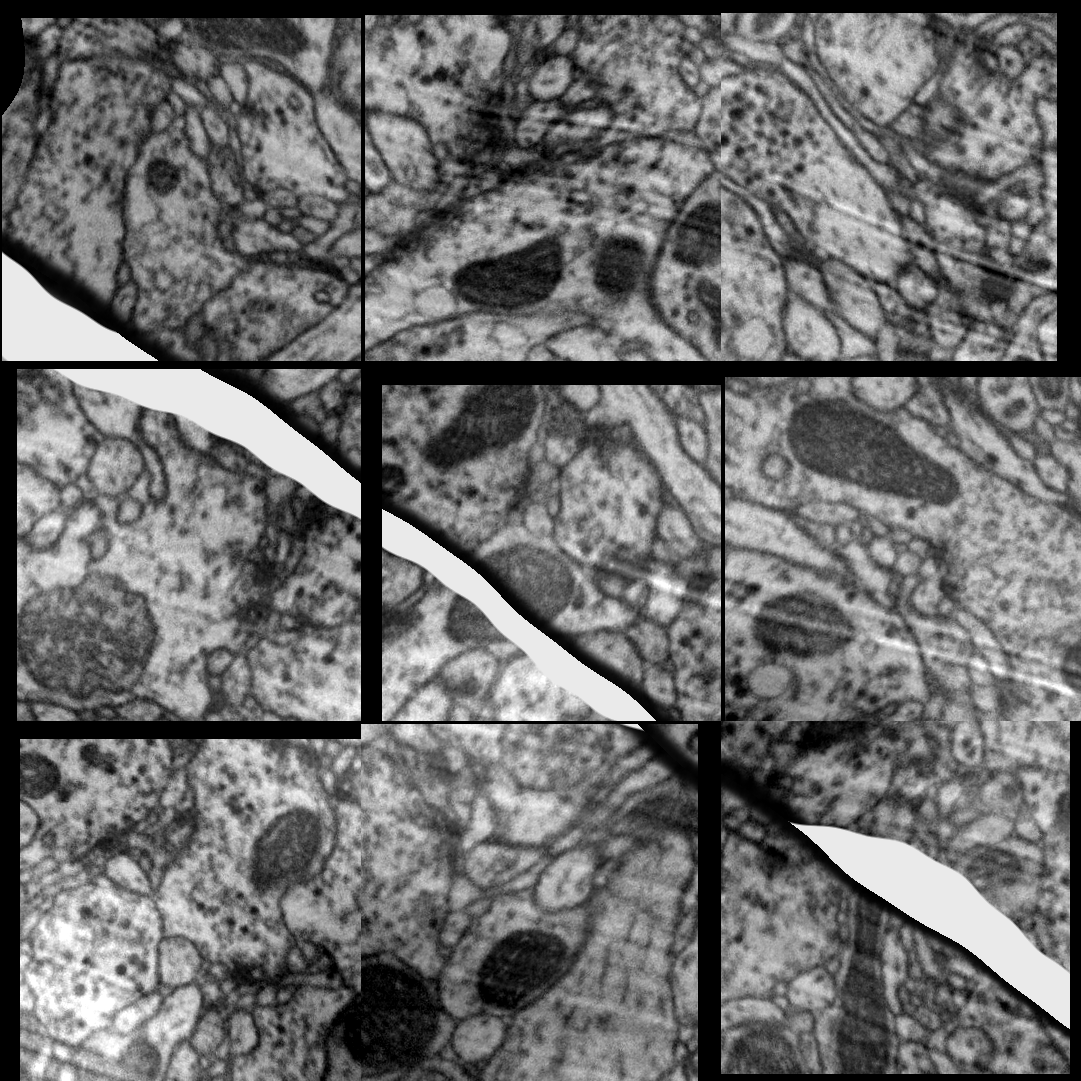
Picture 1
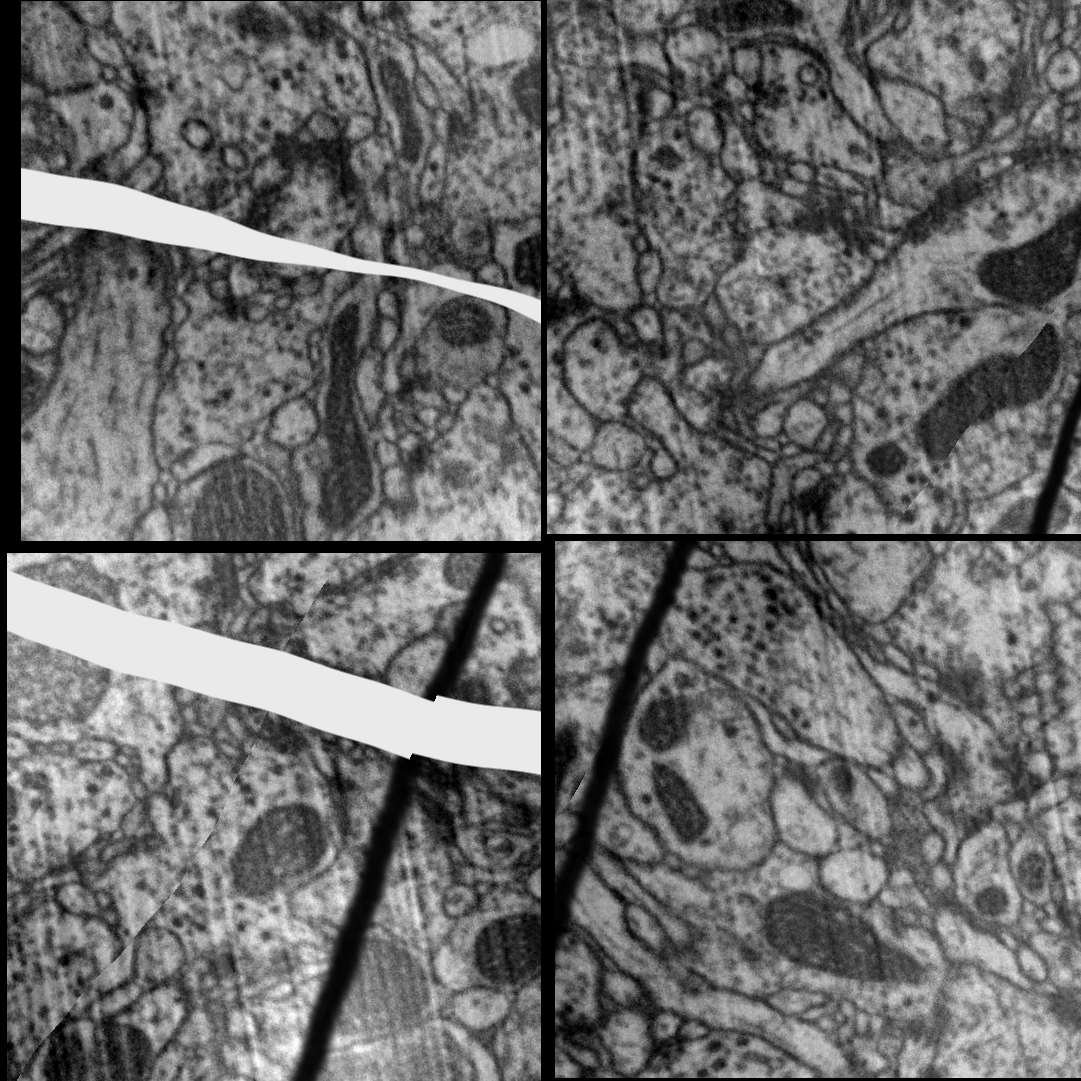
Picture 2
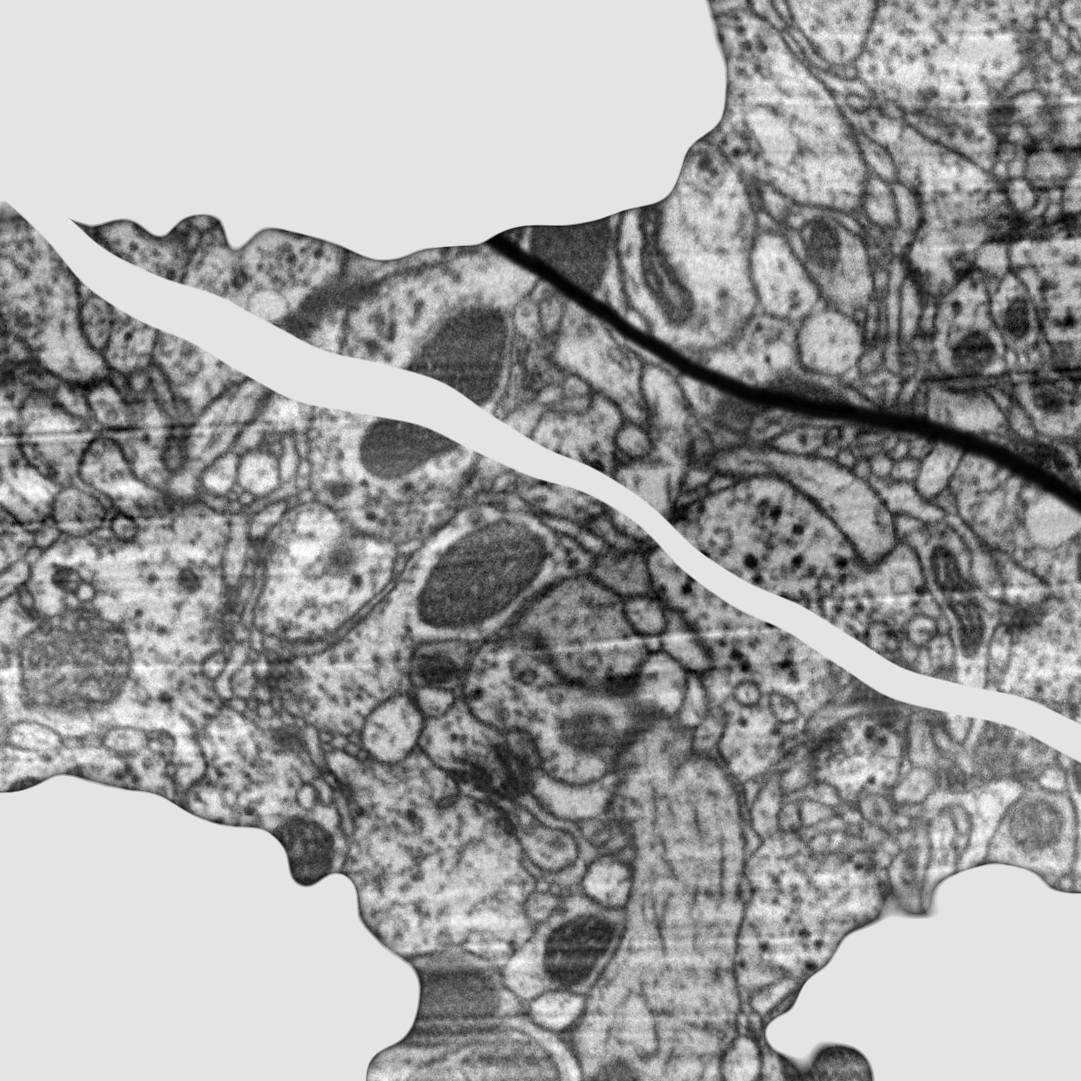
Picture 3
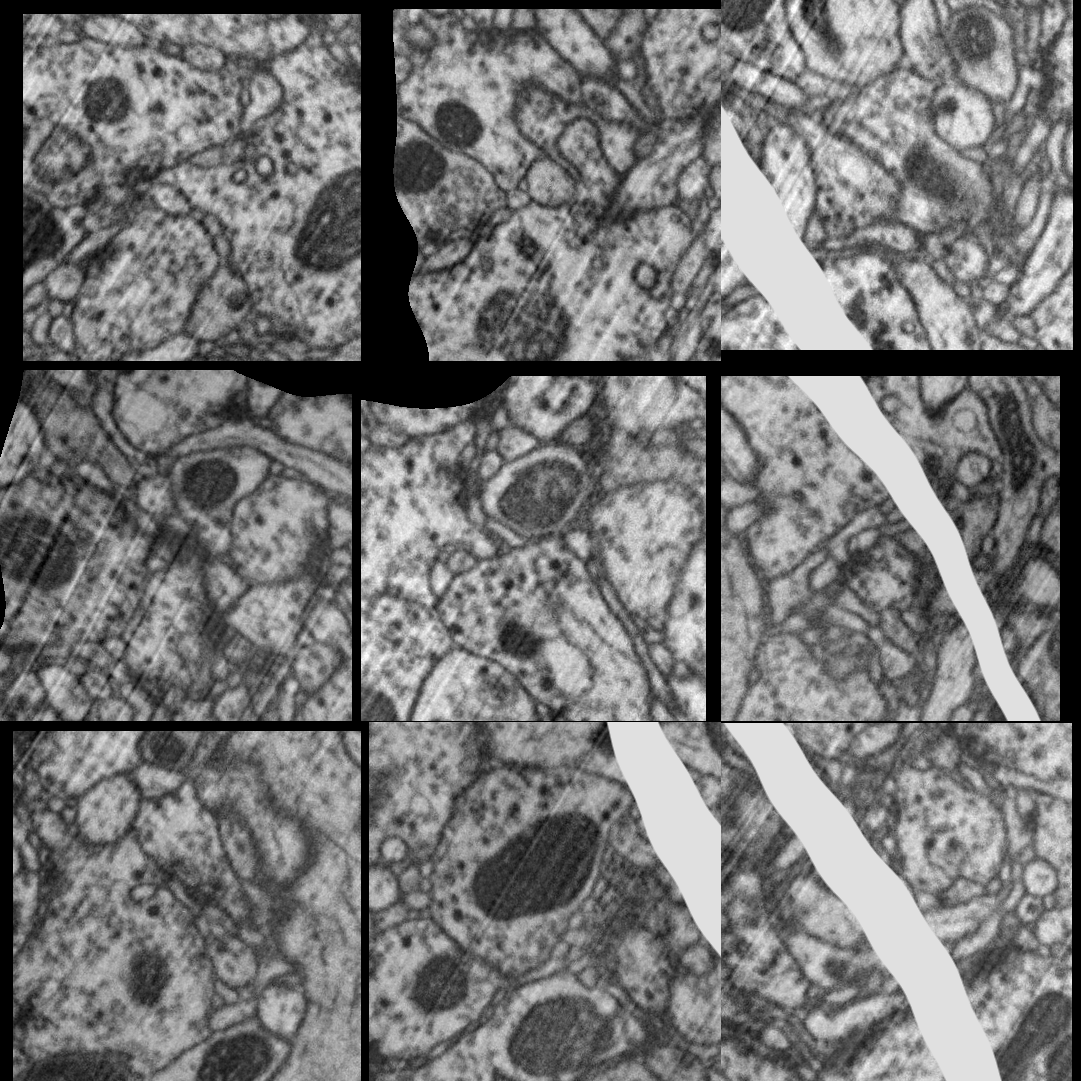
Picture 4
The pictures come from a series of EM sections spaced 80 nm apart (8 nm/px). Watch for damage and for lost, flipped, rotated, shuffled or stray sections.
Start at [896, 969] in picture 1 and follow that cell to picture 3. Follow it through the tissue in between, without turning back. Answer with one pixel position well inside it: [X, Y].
[941, 869]

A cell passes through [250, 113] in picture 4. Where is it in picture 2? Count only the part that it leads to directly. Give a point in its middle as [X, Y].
[25, 662]

